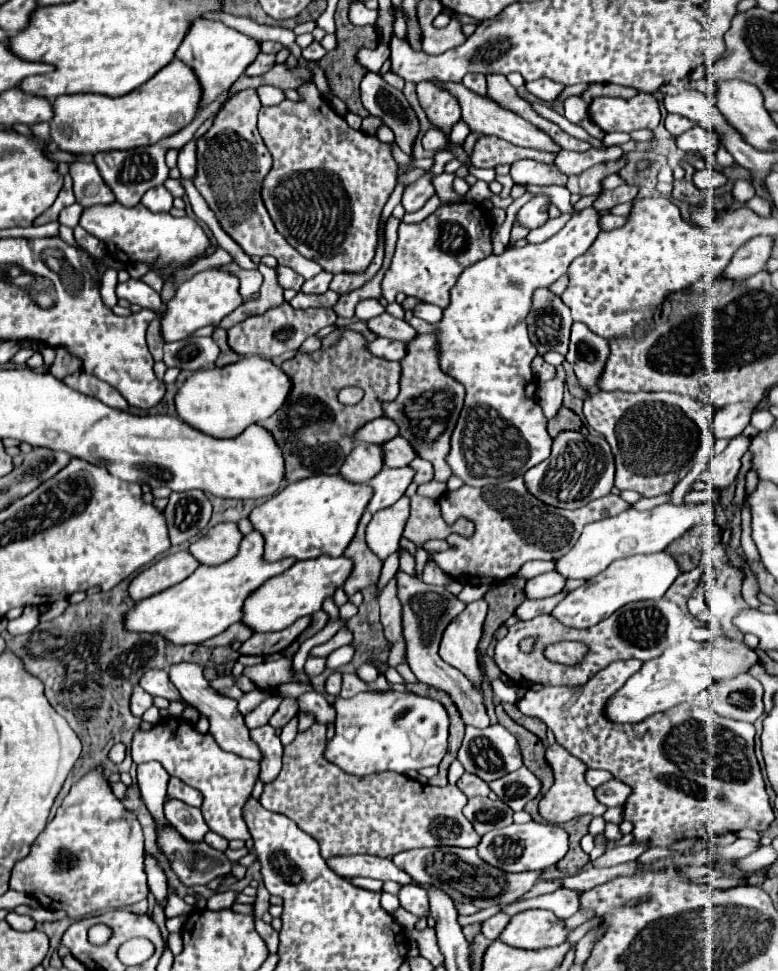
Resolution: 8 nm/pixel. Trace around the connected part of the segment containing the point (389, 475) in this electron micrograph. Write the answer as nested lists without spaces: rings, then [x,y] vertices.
[[[383,467],[383,471],[369,481],[375,495],[373,495],[367,511],[377,513],[379,509],[391,507],[397,499],[401,499],[405,495],[407,487],[413,481],[413,475],[415,475],[415,471],[411,467],[401,467],[401,469]]]

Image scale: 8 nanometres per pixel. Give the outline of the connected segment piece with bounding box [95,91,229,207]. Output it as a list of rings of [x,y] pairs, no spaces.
[[[229,91],[221,93],[219,97],[205,107],[193,120],[191,125],[187,125],[187,129],[181,129],[181,133],[175,133],[171,137],[165,137],[163,141],[157,141],[155,145],[147,145],[143,149],[129,149],[129,151],[107,151],[107,153],[97,153],[95,155],[95,165],[101,173],[101,177],[105,179],[105,183],[111,187],[111,191],[115,193],[117,201],[125,207],[135,207],[141,197],[153,189],[153,187],[159,187],[167,181],[169,177],[169,167],[165,163],[165,153],[169,149],[181,149],[187,141],[193,139],[193,133],[210,117],[219,111],[221,105],[225,103]]]

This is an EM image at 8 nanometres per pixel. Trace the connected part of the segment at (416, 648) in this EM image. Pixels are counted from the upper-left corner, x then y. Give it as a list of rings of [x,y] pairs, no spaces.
[[[403,571],[397,573],[397,581],[399,581],[399,599],[403,605],[403,627],[405,627],[405,637],[407,637],[407,661],[409,661],[411,671],[417,675],[417,679],[421,683],[435,687],[439,691],[445,691],[453,699],[455,707],[459,709],[465,725],[487,727],[489,717],[485,713],[481,689],[471,689],[471,683],[467,681],[467,677],[463,677],[463,673],[459,673],[457,669],[451,669],[437,653],[443,631],[467,605],[461,599],[457,599],[457,595],[449,593],[447,589],[427,585],[419,577],[411,577]]]

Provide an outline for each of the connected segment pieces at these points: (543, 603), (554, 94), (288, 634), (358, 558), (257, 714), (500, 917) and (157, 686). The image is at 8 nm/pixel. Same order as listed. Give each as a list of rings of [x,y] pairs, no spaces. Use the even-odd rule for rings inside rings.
[[[561,591],[561,593],[557,593],[557,595],[553,595],[553,597],[545,597],[545,599],[527,599],[527,601],[523,601],[523,605],[519,605],[519,609],[515,611],[515,615],[517,615],[521,621],[527,621],[527,619],[537,617],[537,615],[541,615],[541,613],[551,613],[553,607],[555,607],[559,601],[565,599],[565,595],[567,595],[567,591]]]
[[[539,79],[539,81],[531,81],[527,83],[527,91],[531,91],[537,99],[541,101],[555,101],[561,93],[563,93],[565,85],[559,85],[559,83],[553,83],[551,79]]]
[[[301,617],[299,621],[295,621],[295,625],[279,633],[255,633],[241,645],[239,653],[241,655],[269,655],[269,653],[285,651],[291,643],[297,641],[297,637],[309,627],[309,623],[311,623],[311,617]]]
[[[369,513],[361,519],[359,529],[357,529],[357,535],[353,537],[351,545],[343,553],[343,555],[351,557],[355,561],[355,573],[351,573],[351,577],[347,579],[347,585],[343,587],[343,591],[349,597],[355,595],[357,591],[361,591],[367,585],[377,585],[379,575],[381,575],[383,561],[367,547],[367,541],[365,541],[365,527],[367,527],[369,519],[371,519]]]
[[[271,695],[271,697],[267,697],[257,709],[253,709],[251,713],[245,715],[245,725],[247,725],[249,729],[255,727],[255,725],[263,725],[263,723],[269,721],[271,715],[277,711],[279,703],[281,703],[281,697],[279,697],[279,695]]]
[[[497,913],[497,915],[493,915],[491,919],[483,921],[483,935],[485,935],[489,941],[497,941],[499,935],[501,935],[501,931],[507,927],[509,919],[511,919],[511,917],[505,915],[505,913]]]
[[[151,669],[141,679],[139,685],[153,697],[165,697],[165,699],[179,699],[179,691],[169,681],[167,671],[163,669]]]

